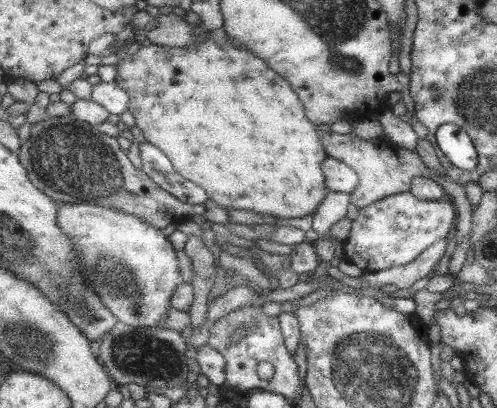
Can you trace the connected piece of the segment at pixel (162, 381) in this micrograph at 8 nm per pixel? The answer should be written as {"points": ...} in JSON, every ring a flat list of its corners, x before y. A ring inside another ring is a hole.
{"points":[[122,321,103,336,99,357,116,384,138,384,158,388,180,387,188,382,191,373,182,334,166,326,133,327]]}

